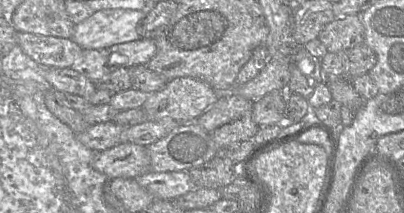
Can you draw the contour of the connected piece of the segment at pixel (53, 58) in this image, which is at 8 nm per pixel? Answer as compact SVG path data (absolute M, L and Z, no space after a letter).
M18 32L22 51L43 67L68 68L84 50L72 39Z

